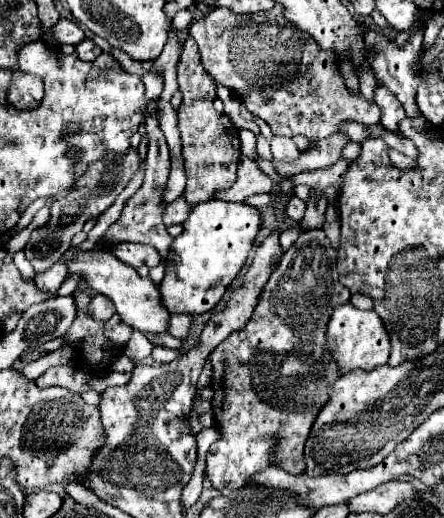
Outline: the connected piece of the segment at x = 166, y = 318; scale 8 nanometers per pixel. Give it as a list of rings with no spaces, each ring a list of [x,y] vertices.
[[[90,250],[90,252],[84,252],[84,254],[78,254],[68,272],[74,272],[74,274],[82,274],[82,278],[88,282],[88,286],[104,296],[108,296],[114,306],[116,306],[116,312],[118,316],[122,318],[122,322],[130,324],[134,330],[138,332],[148,332],[148,334],[166,334],[168,332],[168,326],[170,326],[170,312],[166,310],[164,302],[162,302],[162,296],[160,296],[160,290],[158,290],[158,284],[152,282],[150,278],[142,278],[138,276],[138,272],[130,266],[126,266],[122,260],[118,260],[116,256],[112,254],[104,254],[104,252],[96,252],[96,250]]]

